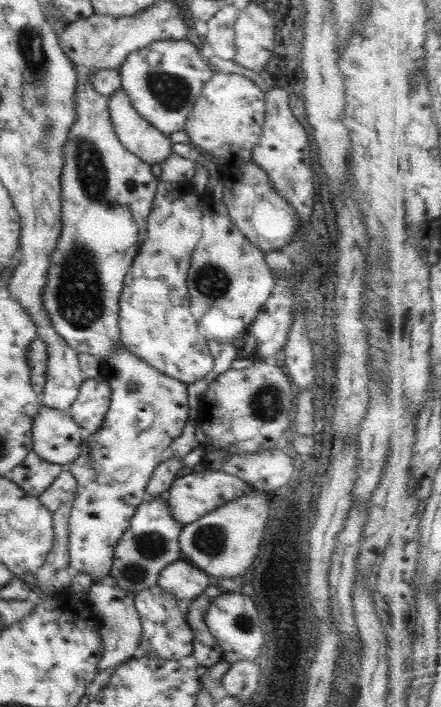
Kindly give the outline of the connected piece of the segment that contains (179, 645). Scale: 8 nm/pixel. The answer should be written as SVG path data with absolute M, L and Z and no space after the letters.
M158 584L135 593L135 607L140 615L142 627L138 655L147 652L154 657L179 660L192 654L194 633L187 623L186 616L178 609L178 600L179 598L174 598Z

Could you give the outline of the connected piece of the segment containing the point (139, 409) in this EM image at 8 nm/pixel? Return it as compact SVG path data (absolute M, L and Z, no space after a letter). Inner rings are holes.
M122 342L116 343L116 351L105 360L104 372L100 376L111 388L108 413L104 416L102 428L98 429L98 432L85 433L78 458L64 466L77 480L76 496L69 518L70 567L73 572L89 574L94 581L106 576L112 569L115 546L130 526L130 519L138 505L148 500L145 488L154 469L172 456L170 443L183 433L190 418L187 384L152 368L134 356L134 353L124 349ZM120 468L126 468L126 472L130 472L130 480L126 484L114 482L114 472Z

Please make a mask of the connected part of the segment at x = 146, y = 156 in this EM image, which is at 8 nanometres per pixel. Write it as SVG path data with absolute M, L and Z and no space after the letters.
M122 88L108 99L113 129L122 146L148 164L162 164L173 153L173 141L140 116Z

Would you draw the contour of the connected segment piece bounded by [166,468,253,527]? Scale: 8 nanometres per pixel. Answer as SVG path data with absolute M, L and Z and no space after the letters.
M210 468L206 471L188 473L182 477L175 478L166 492L167 505L173 518L184 527L202 518L207 512L238 498L238 496L250 494L250 492L253 492L252 488L252 485L248 486L237 476Z

